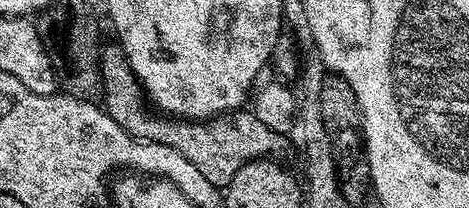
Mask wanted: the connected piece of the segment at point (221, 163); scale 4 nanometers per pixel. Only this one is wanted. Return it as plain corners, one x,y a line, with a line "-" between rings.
116,41
103,42
98,57
99,75
102,78
100,103
128,133
144,141
156,141
160,145
168,145
168,149
176,149
176,153
184,153
196,169
200,169
203,177
208,177
212,185
225,189
237,170
254,160
281,160
281,155
291,150
292,144
285,134
273,132
255,117
250,109
225,111
222,115
213,115
210,119
195,121
193,119
176,119
159,113
146,98
146,92
138,84
136,73
126,59
124,49

